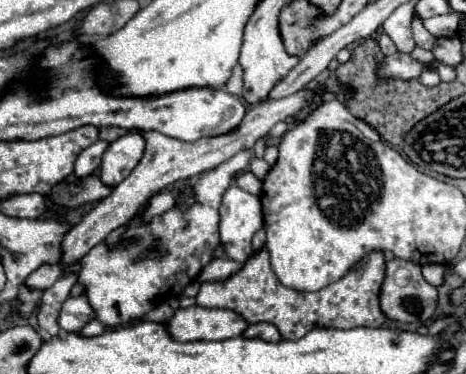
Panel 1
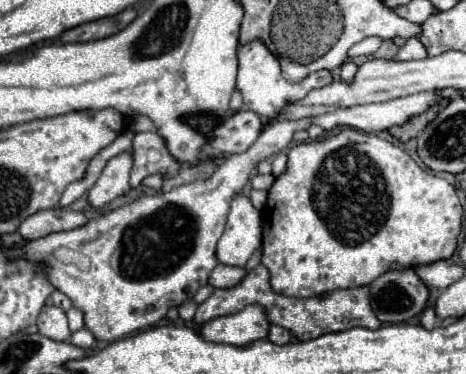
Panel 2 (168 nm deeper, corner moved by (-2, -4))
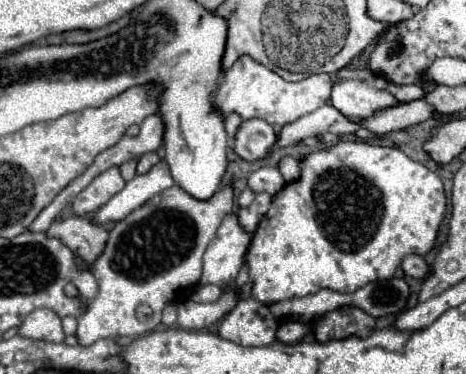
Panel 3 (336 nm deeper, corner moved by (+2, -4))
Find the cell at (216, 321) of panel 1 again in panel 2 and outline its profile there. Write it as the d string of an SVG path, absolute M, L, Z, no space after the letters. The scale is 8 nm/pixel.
M247 305L243 311L235 315L217 317L203 325L201 335L207 341L227 343L227 345L247 345L267 337L271 323L267 321L267 313L259 305Z

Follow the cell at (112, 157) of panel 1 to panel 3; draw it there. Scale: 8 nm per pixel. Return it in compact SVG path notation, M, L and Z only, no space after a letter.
M111 167L97 175L75 199L73 199L73 211L77 215L89 215L95 213L99 207L103 207L113 195L117 195L125 187L123 177L119 175L119 167Z

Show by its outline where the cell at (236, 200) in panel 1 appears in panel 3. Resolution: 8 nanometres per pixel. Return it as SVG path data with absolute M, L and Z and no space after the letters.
M229 213L219 225L217 237L211 241L211 245L205 251L203 275L199 283L229 287L235 281L245 261L249 243L251 243L251 233L241 227L237 213Z

